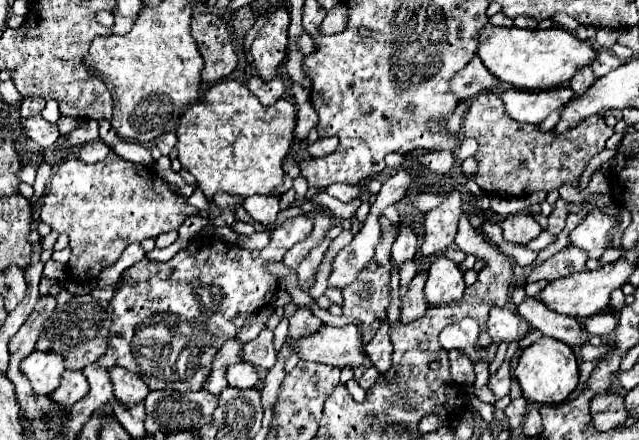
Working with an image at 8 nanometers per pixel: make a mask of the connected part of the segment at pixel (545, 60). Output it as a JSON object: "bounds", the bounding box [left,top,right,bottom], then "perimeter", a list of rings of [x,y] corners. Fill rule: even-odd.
{"bounds":[475,22,595,90],"perimeter":[[[487,22],[477,40],[479,48],[475,54],[481,58],[485,68],[489,68],[495,78],[523,90],[547,90],[569,84],[575,70],[581,66],[589,66],[595,58],[595,50],[589,42],[575,38],[569,30],[561,26],[549,30],[527,30],[517,26],[501,28]]]}

